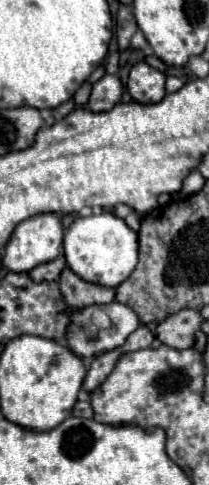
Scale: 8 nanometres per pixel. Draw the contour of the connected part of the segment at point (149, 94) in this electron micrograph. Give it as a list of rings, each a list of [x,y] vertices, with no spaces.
[[[138,62],[130,70],[128,92],[140,104],[154,104],[154,102],[160,102],[166,94],[164,82],[166,82],[166,76],[160,70],[148,66],[146,62]]]

